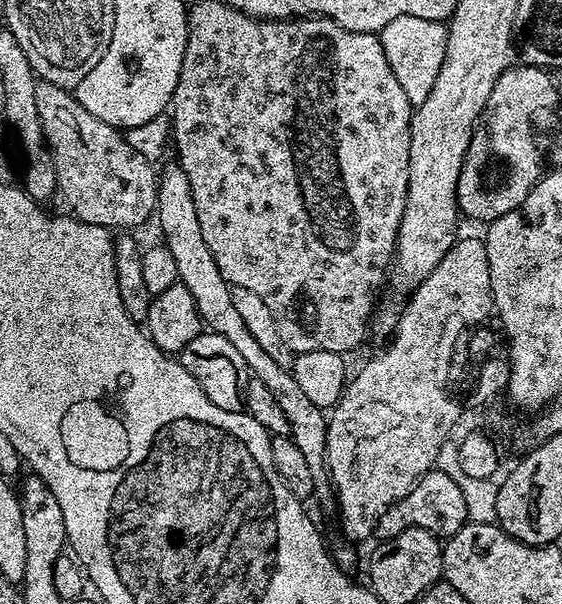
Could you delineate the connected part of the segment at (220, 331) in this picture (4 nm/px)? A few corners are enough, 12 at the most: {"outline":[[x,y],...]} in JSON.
{"outline":[[181,167],[161,170],[156,222],[202,324],[224,335],[288,419],[314,497],[335,500],[327,414],[236,312]]}

